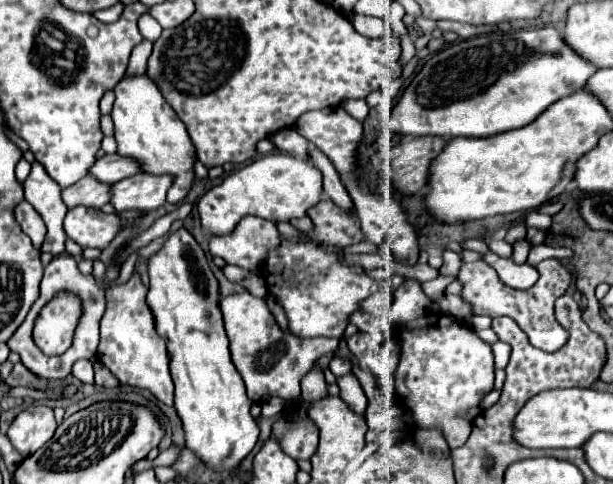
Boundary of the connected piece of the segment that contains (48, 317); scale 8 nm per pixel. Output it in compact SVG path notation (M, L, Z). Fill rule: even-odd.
M57 295L37 317L37 325L33 329L33 339L37 347L45 355L61 355L71 345L79 313L81 305L75 295Z

